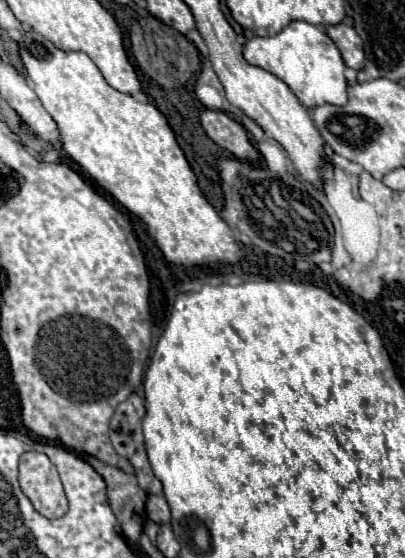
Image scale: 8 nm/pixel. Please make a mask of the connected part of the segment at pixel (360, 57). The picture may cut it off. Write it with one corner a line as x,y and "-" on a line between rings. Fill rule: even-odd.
340,22
336,26
328,26
326,28
326,34
338,46
338,50
340,50
346,66
350,66
354,70
360,70
364,66
364,60
366,58
364,58
362,40
360,40
360,36
356,34
356,30
350,24

